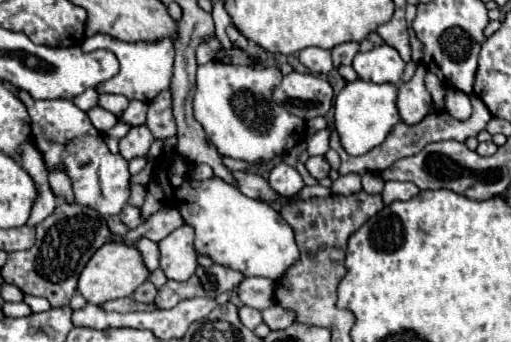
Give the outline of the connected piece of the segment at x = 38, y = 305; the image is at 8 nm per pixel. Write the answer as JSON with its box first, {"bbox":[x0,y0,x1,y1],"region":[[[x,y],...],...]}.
{"bbox":[23,296,51,312],"region":[[[25,296],[25,298],[23,298],[23,302],[25,302],[25,304],[29,304],[33,312],[45,312],[45,310],[49,310],[49,308],[51,308],[49,300],[47,300],[47,298],[39,298],[39,296]]]}

